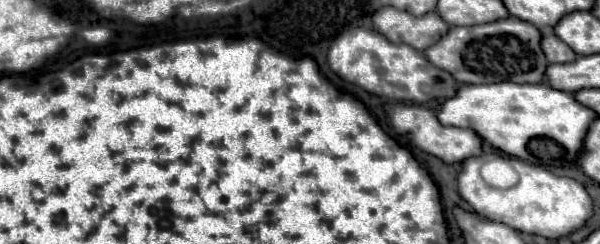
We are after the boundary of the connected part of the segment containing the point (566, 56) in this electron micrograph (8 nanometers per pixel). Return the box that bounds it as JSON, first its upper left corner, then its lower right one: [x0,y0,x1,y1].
[542,33,576,63]

